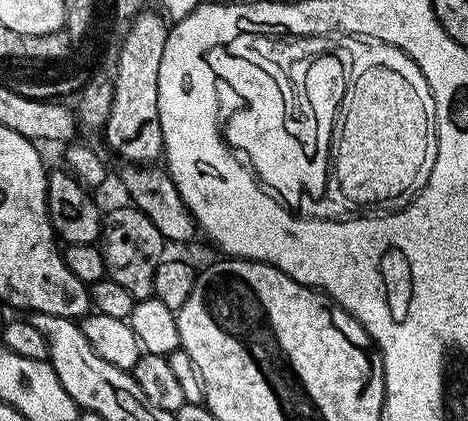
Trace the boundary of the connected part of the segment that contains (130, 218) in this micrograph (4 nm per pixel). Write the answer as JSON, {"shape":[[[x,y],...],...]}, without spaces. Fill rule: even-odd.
{"shape":[[[133,204],[126,205],[115,206],[103,214],[103,227],[97,245],[105,260],[107,277],[121,284],[129,296],[140,302],[154,295],[154,273],[165,258],[165,239],[161,232],[157,232],[157,224],[153,224],[153,220],[149,220],[143,210],[137,209]]]}

